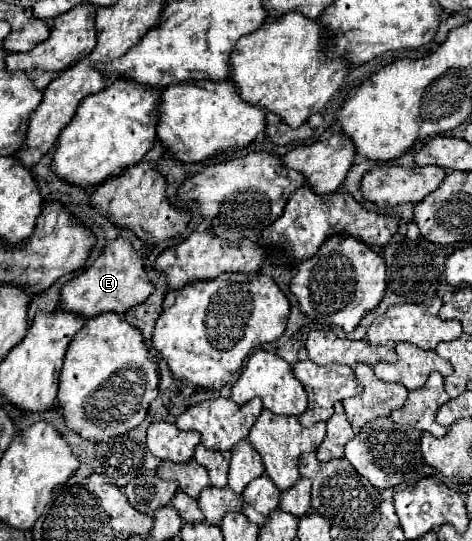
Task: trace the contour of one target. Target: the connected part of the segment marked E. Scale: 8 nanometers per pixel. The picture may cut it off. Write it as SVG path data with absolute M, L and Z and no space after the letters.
M121 232L119 238L103 250L103 254L93 262L91 268L83 270L79 276L63 284L59 308L85 318L95 318L105 312L125 314L133 306L145 302L155 288L143 268L143 248L145 244L141 244L141 240L133 236L133 232Z

